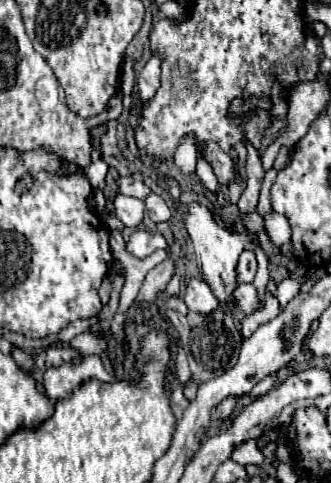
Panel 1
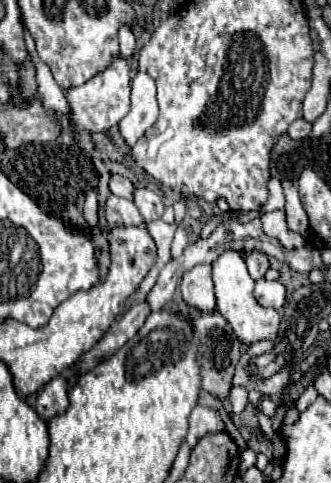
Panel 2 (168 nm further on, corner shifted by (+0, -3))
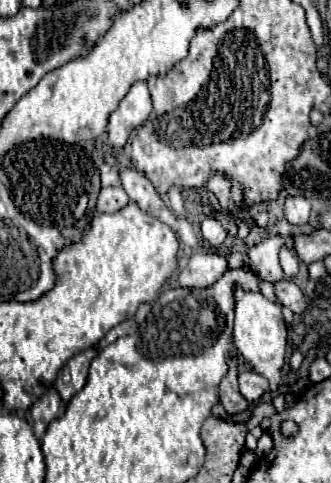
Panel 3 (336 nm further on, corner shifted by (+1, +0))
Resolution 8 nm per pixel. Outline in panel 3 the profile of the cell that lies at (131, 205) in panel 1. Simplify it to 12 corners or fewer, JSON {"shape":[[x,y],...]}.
{"shape":[[102,187],[96,211],[114,213],[128,205],[122,187]]}

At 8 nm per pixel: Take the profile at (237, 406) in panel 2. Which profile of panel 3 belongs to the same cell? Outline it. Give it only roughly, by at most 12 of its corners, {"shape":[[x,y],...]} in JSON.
{"shape":[[254,373],[238,375],[240,393],[258,403],[268,391],[268,381]]}

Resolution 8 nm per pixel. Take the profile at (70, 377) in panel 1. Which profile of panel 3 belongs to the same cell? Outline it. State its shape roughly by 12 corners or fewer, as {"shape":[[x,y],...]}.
{"shape":[[56,389],[30,409],[32,429],[42,441],[48,425],[64,415]]}

